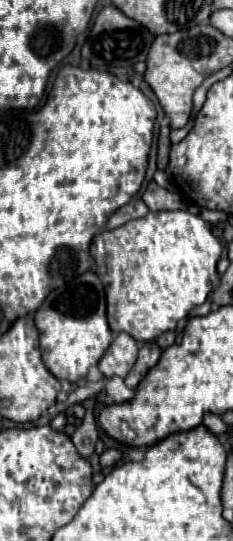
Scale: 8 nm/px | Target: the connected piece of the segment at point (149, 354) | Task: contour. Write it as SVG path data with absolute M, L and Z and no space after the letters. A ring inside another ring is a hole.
M151 341L151 343L145 343L141 349L139 349L139 357L131 369L131 373L125 377L125 385L129 389L137 389L139 381L149 373L149 369L153 369L157 365L161 357L161 349Z

